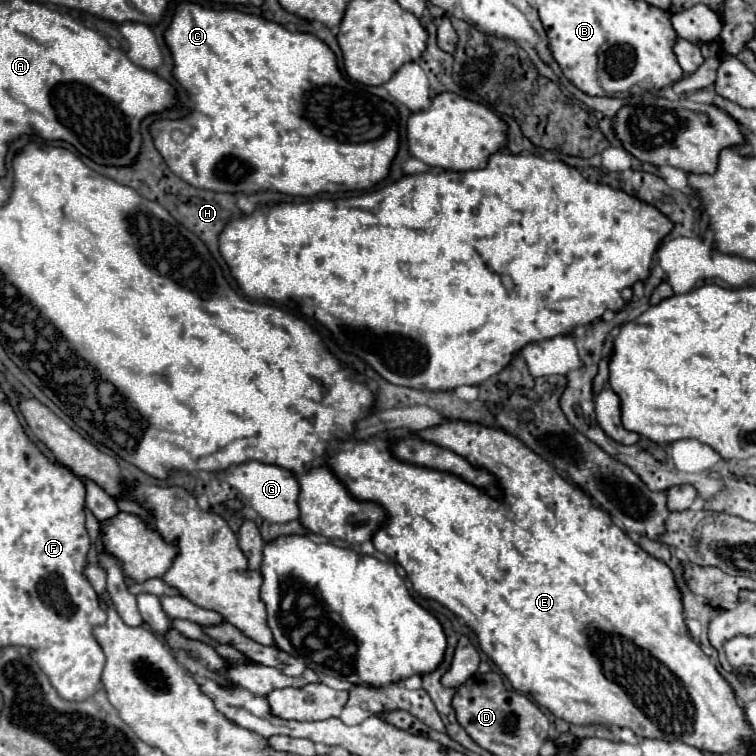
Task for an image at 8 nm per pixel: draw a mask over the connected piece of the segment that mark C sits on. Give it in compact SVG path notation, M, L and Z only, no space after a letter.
M184 1L178 5L176 15L174 15L164 39L172 51L172 57L174 57L174 77L190 93L190 97L194 101L194 109L192 109L190 117L186 117L186 119L156 121L150 131L154 135L154 145L162 153L168 167L178 177L182 177L186 183L200 187L200 189L232 193L232 195L240 193L240 191L242 193L244 191L246 193L276 191L276 193L284 193L284 195L292 195L292 197L314 197L314 195L324 193L324 191L326 193L340 193L340 191L346 193L346 191L372 189L376 183L380 183L382 179L388 177L390 165L392 165L392 161L398 153L398 145L400 145L398 109L396 109L396 105L392 105L376 95L368 95L370 91L364 85L348 81L340 73L336 55L332 53L332 49L324 41L320 41L318 37L308 35L308 33L290 33L282 25L278 25L274 21L266 21L266 19L256 17L256 15L246 15L246 13L232 11L232 9L214 11L214 9L206 9L202 5Z

